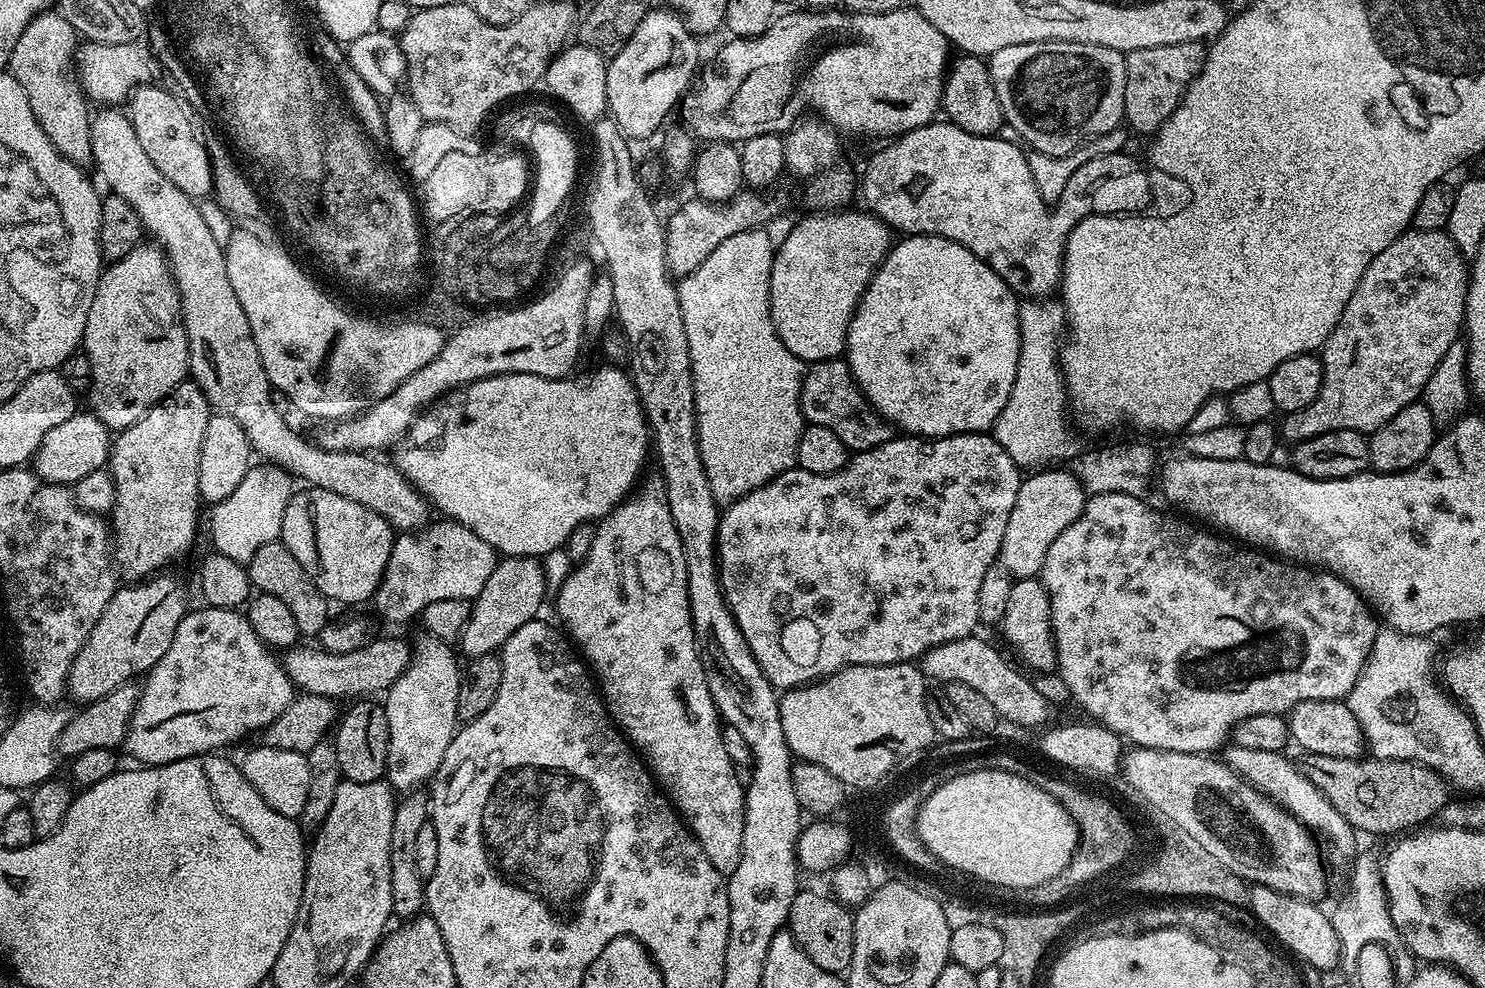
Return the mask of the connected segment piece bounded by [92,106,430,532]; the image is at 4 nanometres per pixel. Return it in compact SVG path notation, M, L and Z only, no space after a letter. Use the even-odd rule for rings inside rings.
M104 106L99 109L100 113L95 113L92 116L92 160L96 168L100 171L100 176L109 184L111 191L117 196L126 198L126 202L130 202L130 206L134 206L134 210L138 210L138 218L144 223L144 231L159 247L162 249L165 256L168 257L168 267L172 270L172 279L176 282L176 289L180 294L180 313L184 315L184 329L186 330L186 338L188 339L188 370L191 379L200 389L204 392L204 397L208 399L209 405L216 412L226 414L230 418L234 418L234 422L238 422L238 426L242 426L242 430L246 434L246 438L252 444L253 453L261 461L269 464L275 464L277 468L281 468L289 476L295 478L297 481L308 480L307 482L311 487L321 488L322 490L330 490L330 494L342 494L342 498L350 498L350 502L358 502L358 506L366 506L366 510L374 510L374 514L378 514L382 518L386 518L393 529L397 531L411 531L419 529L422 525L427 523L429 519L428 512L430 513L430 506L425 500L424 496L409 482L409 480L401 474L394 464L390 463L387 459L376 460L375 455L366 452L330 452L325 448L321 448L317 443L308 440L303 440L290 425L287 424L285 413L280 412L274 406L272 401L273 389L268 383L268 375L262 366L262 358L258 354L258 346L254 346L254 334L250 334L250 322L246 322L246 313L242 310L242 306L238 302L238 298L234 295L234 286L230 286L230 274L226 274L226 258L224 257L224 248L222 247L222 240L212 233L212 228L208 225L206 217L200 213L200 208L195 199L186 195L182 190L178 190L178 186L174 186L174 182L170 182L170 178L166 178L166 174L162 174L162 170L158 170L158 166L154 166L154 162L150 162L150 157L147 156L146 150L142 150L142 142L138 142L138 134L132 125L132 117L127 111L119 112L121 109L116 106Z

